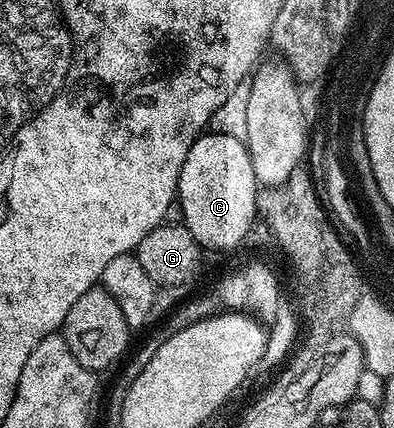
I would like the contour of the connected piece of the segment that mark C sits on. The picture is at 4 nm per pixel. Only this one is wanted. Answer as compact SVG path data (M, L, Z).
M203 133L192 149L188 149L188 157L184 157L184 165L180 169L176 200L184 209L182 223L203 249L211 247L214 251L230 251L233 247L243 246L246 235L256 223L259 188L243 140Z

